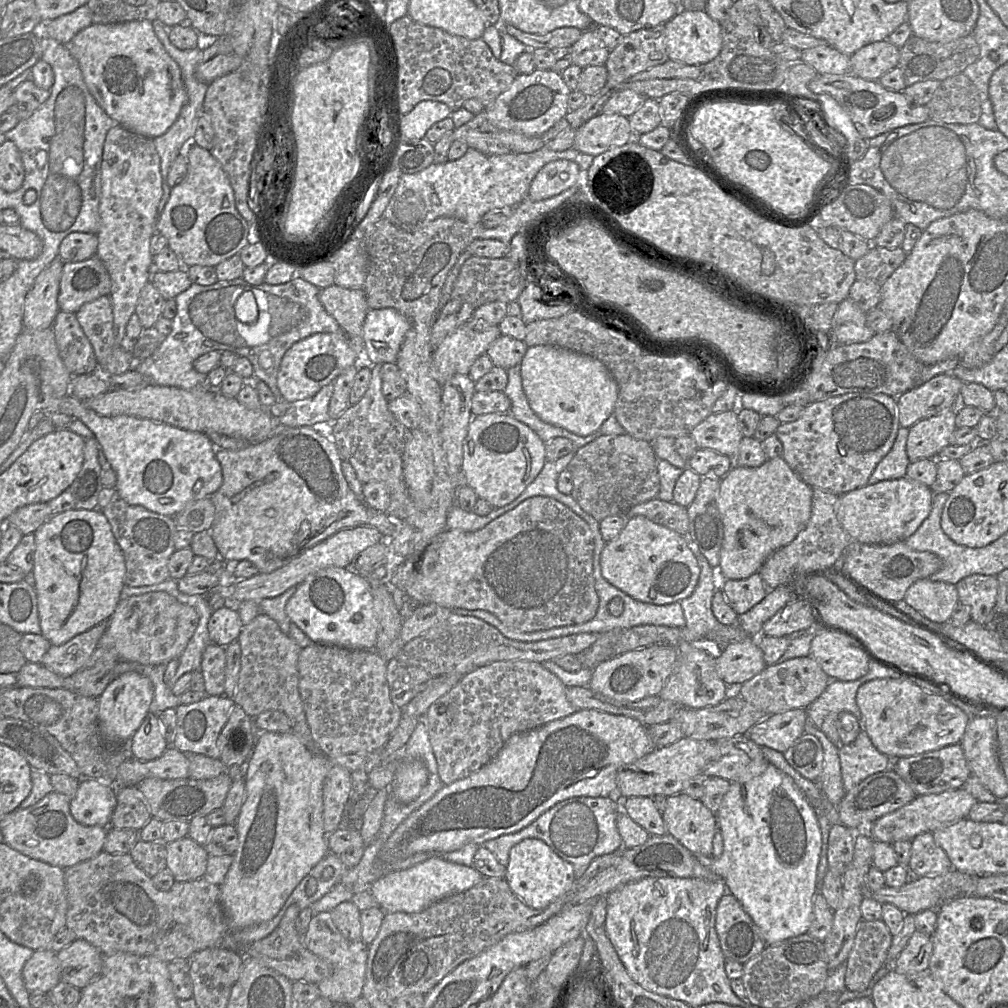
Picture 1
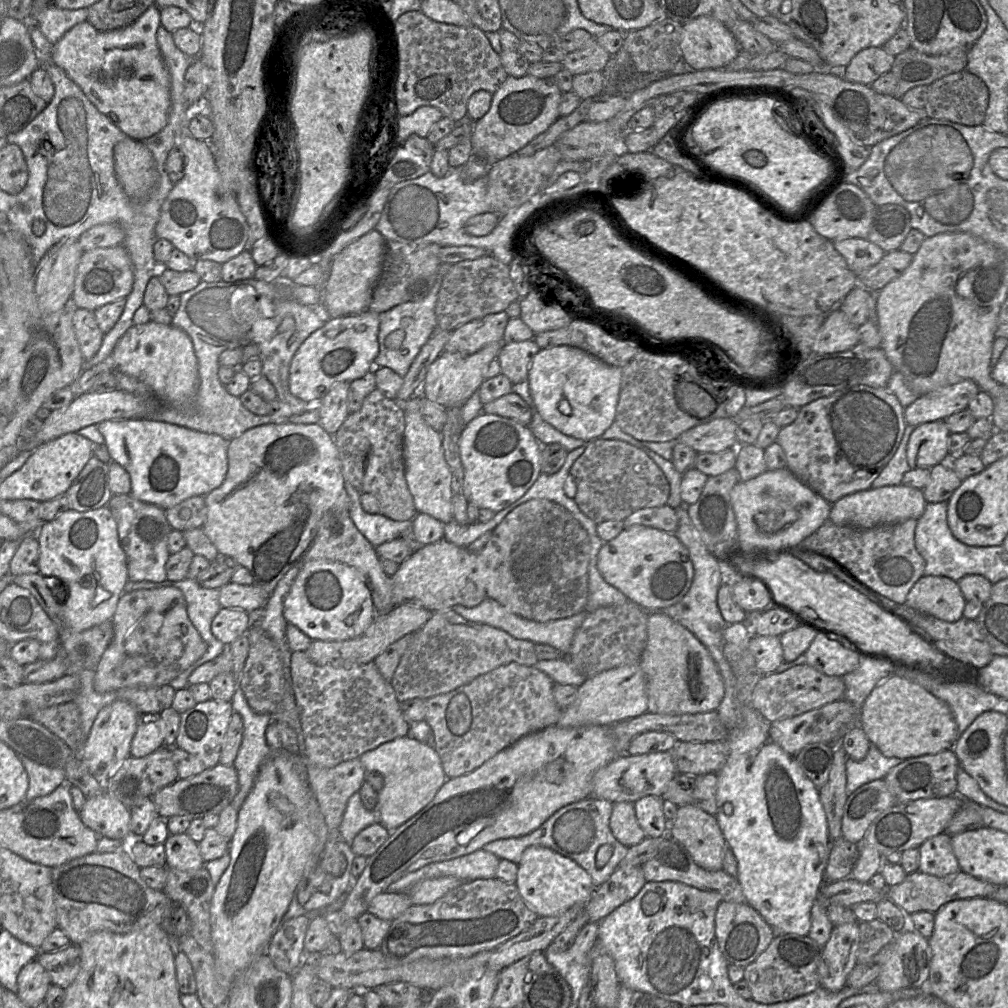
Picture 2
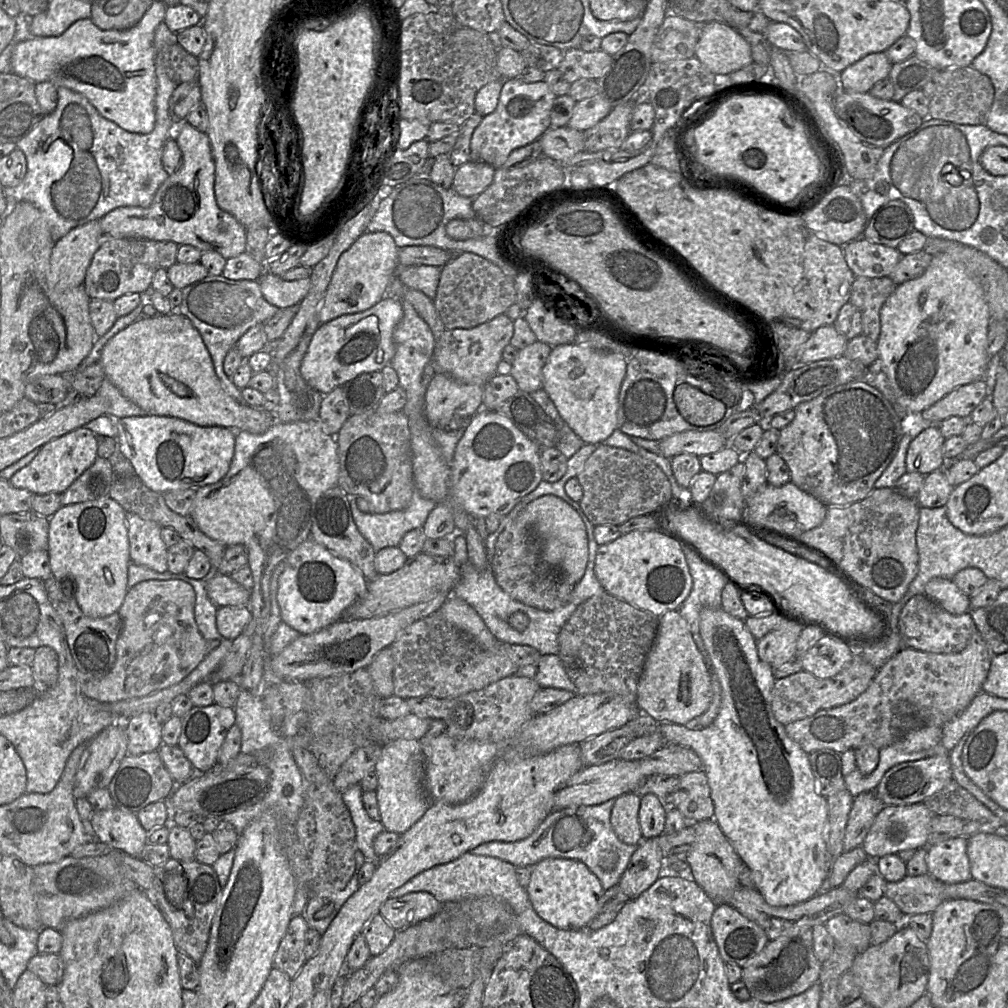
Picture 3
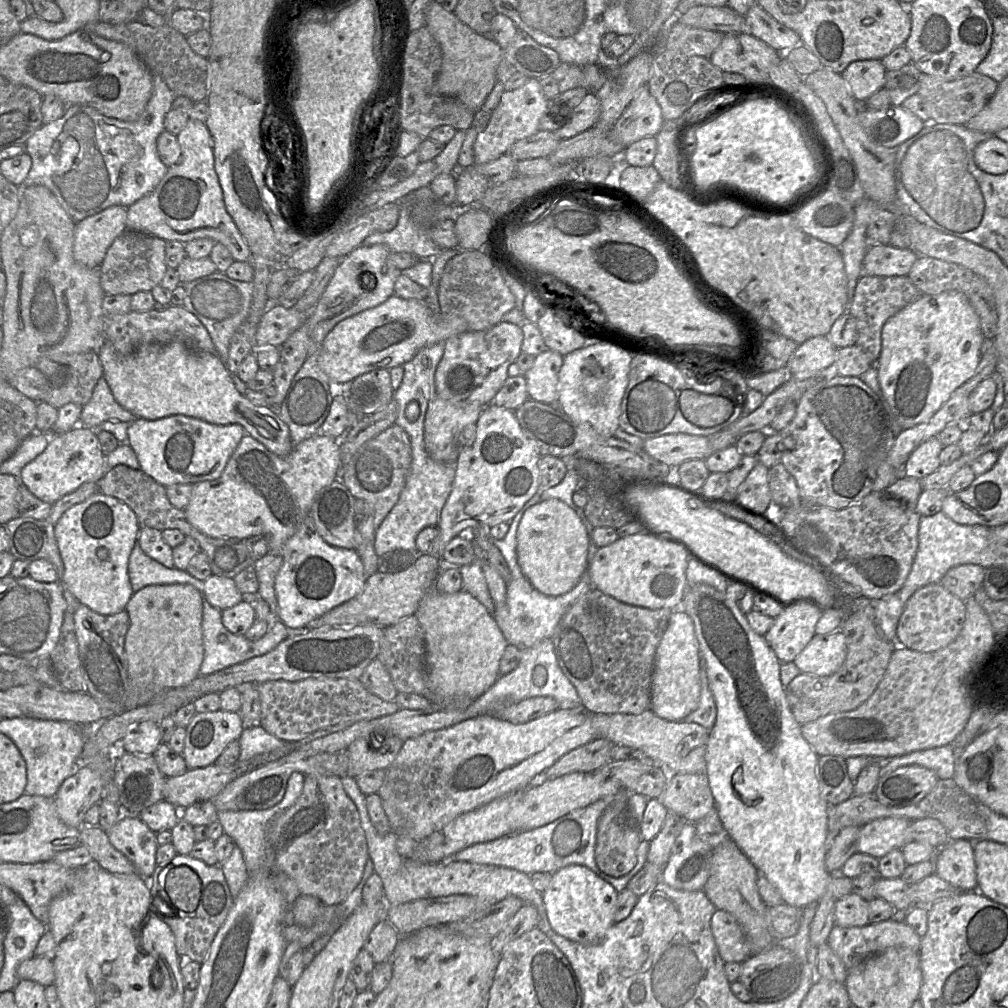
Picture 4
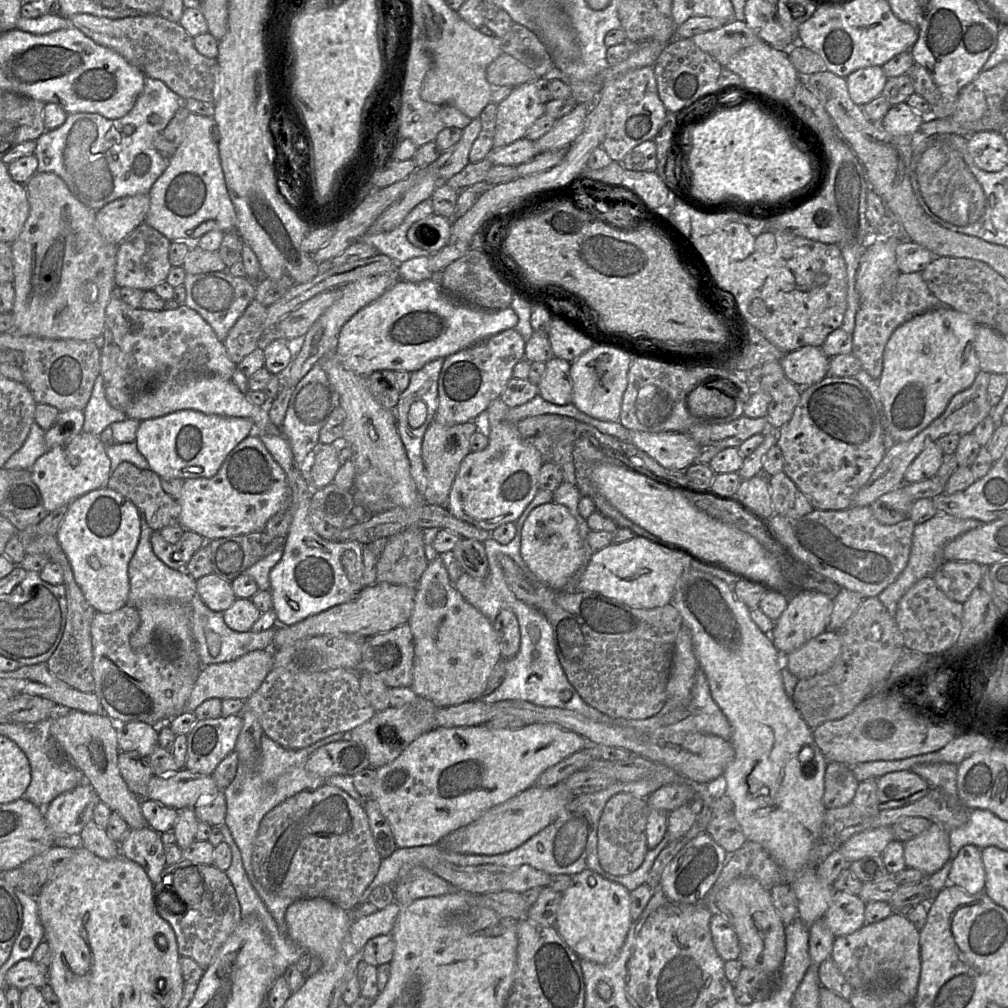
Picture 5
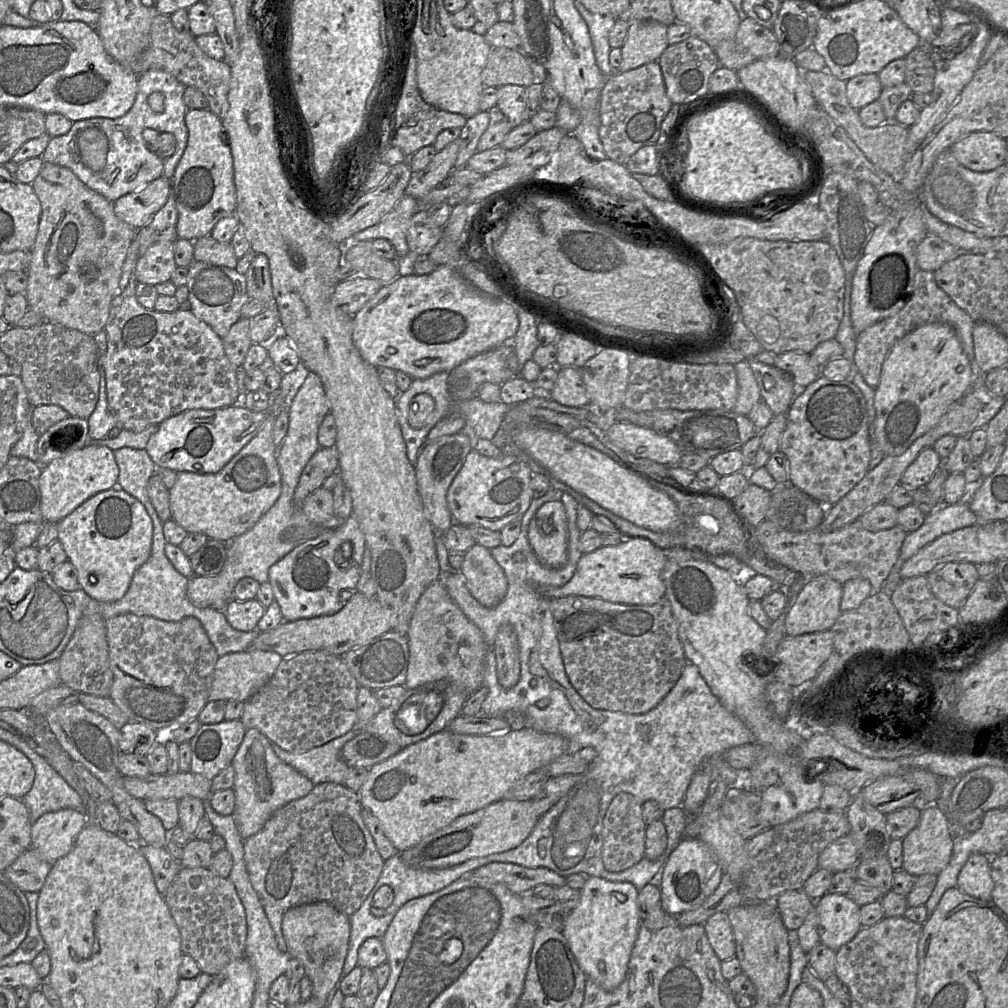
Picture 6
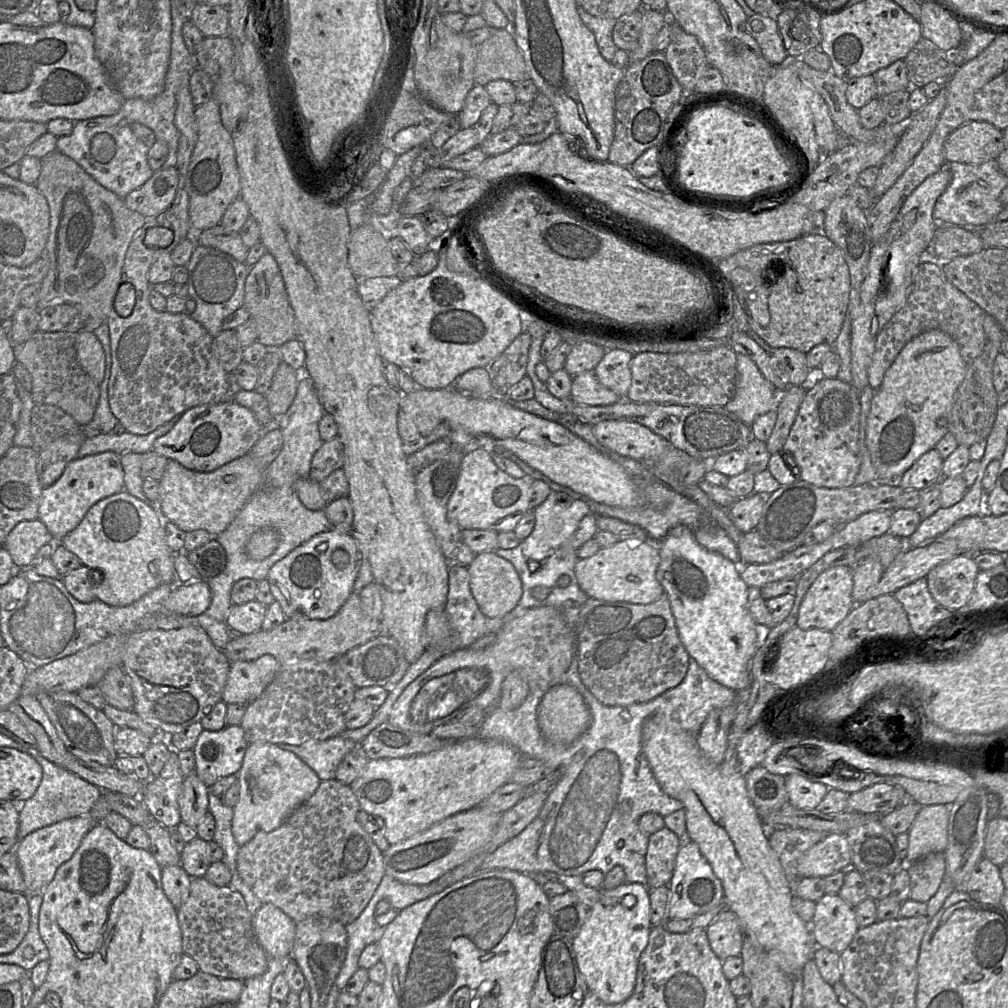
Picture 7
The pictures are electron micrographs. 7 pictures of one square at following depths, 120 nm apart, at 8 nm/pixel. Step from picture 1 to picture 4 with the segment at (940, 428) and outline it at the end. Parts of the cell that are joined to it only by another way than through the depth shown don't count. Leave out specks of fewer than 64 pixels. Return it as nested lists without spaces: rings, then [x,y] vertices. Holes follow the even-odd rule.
[[[937,436],[920,444],[904,464],[903,474],[920,480],[932,474],[941,465],[940,453],[943,447]]]

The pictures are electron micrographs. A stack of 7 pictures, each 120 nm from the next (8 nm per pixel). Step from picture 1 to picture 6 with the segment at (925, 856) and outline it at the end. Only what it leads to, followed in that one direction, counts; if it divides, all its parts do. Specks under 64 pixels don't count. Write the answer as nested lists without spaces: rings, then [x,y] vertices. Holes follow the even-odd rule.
[[[973,853],[959,872],[956,887],[965,894],[980,900],[991,900],[994,887],[991,878],[991,858]]]

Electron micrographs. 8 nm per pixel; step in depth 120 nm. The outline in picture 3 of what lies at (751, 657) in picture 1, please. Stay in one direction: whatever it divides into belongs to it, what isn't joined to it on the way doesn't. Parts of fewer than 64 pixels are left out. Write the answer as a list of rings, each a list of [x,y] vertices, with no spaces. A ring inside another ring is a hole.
[[[792,615],[782,617],[783,621],[775,629],[757,640],[757,654],[760,660],[768,663],[772,668],[779,667],[783,663],[796,657],[796,644],[803,627],[809,626],[800,616]]]

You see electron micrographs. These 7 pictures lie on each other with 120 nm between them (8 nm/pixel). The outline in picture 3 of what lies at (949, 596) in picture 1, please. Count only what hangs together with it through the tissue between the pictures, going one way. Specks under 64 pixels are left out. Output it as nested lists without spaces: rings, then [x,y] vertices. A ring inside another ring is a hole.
[[[933,578],[926,584],[924,595],[952,615],[962,615],[970,611],[970,597],[952,580]]]

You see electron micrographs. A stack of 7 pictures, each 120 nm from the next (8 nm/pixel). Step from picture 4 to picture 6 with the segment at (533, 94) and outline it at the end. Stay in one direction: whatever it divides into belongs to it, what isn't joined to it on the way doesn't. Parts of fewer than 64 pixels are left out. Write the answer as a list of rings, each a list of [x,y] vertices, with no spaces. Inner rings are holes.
[[[504,85],[497,87],[497,107],[507,117],[512,128],[529,120],[532,112],[527,106],[526,87]]]

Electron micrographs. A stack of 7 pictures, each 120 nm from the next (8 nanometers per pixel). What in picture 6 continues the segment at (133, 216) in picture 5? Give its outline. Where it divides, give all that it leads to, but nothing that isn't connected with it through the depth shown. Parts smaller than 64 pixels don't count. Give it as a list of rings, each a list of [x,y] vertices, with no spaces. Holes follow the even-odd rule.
[[[161,176],[114,201],[115,214],[139,229],[147,224],[171,194],[171,179]]]

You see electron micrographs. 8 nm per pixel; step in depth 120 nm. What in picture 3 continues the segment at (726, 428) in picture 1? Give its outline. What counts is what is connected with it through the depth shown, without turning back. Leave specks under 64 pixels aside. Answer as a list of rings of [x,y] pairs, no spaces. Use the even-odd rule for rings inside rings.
[[[716,429],[708,431],[690,430],[660,440],[659,451],[661,456],[668,459],[682,453],[701,457],[720,451],[729,442]]]

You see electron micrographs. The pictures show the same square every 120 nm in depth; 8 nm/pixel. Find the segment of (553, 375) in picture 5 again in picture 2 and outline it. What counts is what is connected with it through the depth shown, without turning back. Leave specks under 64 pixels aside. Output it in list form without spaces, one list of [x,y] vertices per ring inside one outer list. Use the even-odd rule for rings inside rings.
[[[533,339],[504,344],[496,357],[501,373],[512,384],[527,380],[532,360],[540,349]]]

